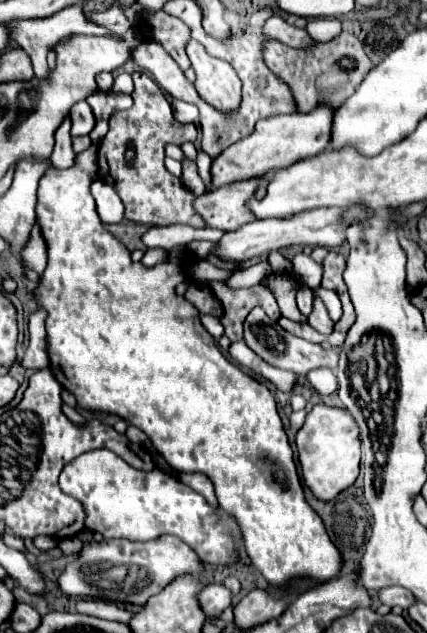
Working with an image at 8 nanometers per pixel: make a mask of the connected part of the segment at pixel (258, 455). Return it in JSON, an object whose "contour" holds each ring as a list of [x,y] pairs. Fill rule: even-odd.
{"contour":[[[94,146],[82,154],[76,156],[76,168],[68,168],[68,170],[54,170],[48,168],[46,176],[40,180],[40,190],[38,190],[38,224],[44,232],[44,238],[48,238],[48,268],[42,276],[42,282],[36,290],[36,298],[38,302],[48,310],[48,318],[46,318],[46,334],[48,334],[48,356],[50,356],[50,370],[56,376],[56,380],[60,384],[64,384],[66,390],[70,390],[80,408],[84,410],[94,410],[94,412],[110,412],[120,416],[122,420],[134,424],[136,428],[140,428],[144,434],[148,434],[154,450],[158,454],[162,454],[166,458],[166,462],[178,470],[178,472],[202,472],[206,474],[216,488],[216,498],[220,502],[220,508],[230,514],[236,524],[240,526],[242,538],[244,538],[244,546],[246,546],[246,554],[252,560],[252,566],[258,568],[262,572],[262,576],[266,578],[266,582],[270,586],[276,588],[288,588],[288,584],[294,578],[310,578],[314,582],[328,582],[332,578],[336,578],[344,566],[342,554],[340,550],[334,546],[334,542],[330,540],[322,518],[312,510],[312,506],[306,502],[304,498],[304,488],[300,484],[298,478],[298,470],[294,464],[294,452],[288,444],[288,436],[282,428],[278,410],[276,410],[276,402],[272,392],[258,380],[254,380],[252,376],[244,374],[238,366],[230,364],[224,354],[218,350],[214,338],[204,330],[204,326],[200,324],[198,318],[198,310],[188,304],[188,300],[184,300],[182,296],[176,296],[174,286],[180,284],[186,276],[184,272],[180,272],[180,266],[174,262],[168,264],[156,264],[154,268],[144,268],[142,264],[132,264],[132,258],[126,250],[124,244],[120,244],[106,228],[104,224],[100,224],[100,218],[96,216],[96,204],[92,200],[90,194],[90,182],[92,176],[96,174],[96,150]]]}

